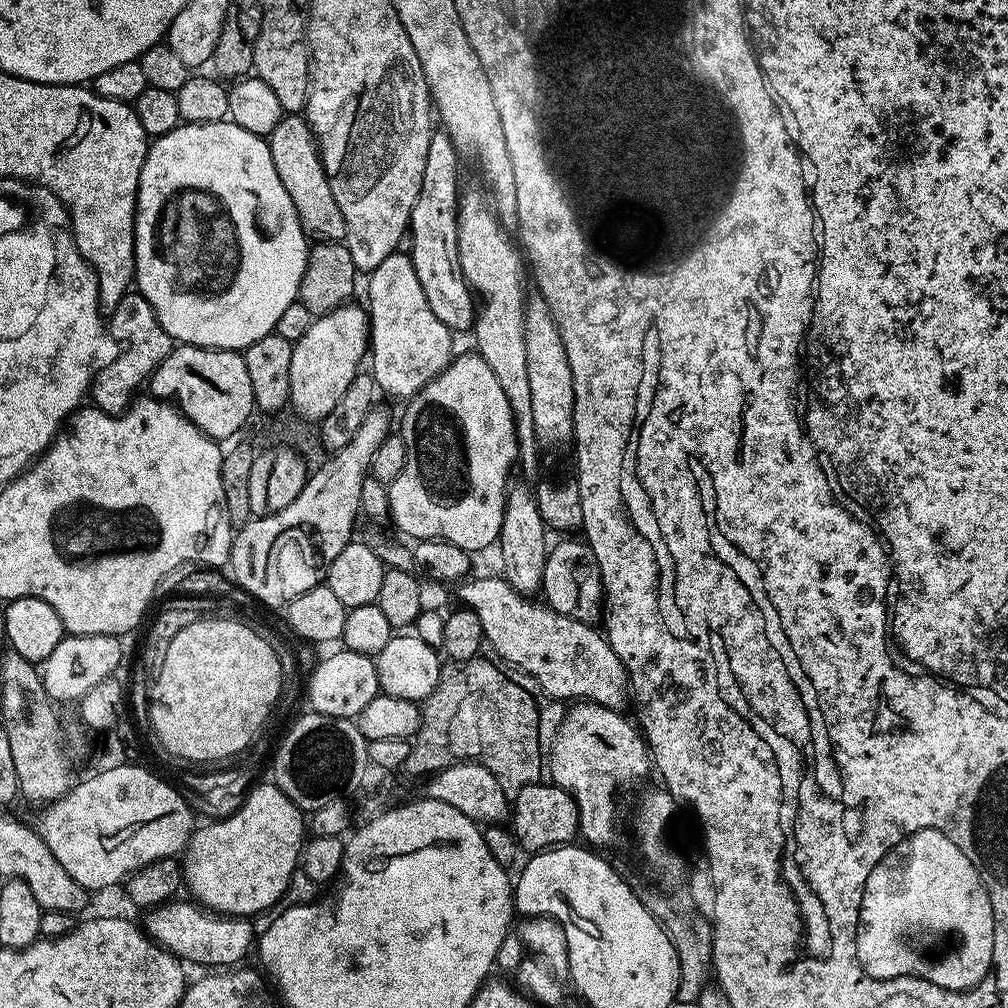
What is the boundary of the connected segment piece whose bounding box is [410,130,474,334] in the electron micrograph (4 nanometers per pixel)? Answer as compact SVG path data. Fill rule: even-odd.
M443 130L433 131L418 202L414 202L412 211L410 255L414 270L418 270L418 282L422 282L426 302L430 302L430 310L434 310L434 315L453 334L460 334L464 331L467 333L473 327L474 296L467 283L461 279L460 255L456 245L456 209L462 192L462 188L456 185L456 156L458 150L448 133Z

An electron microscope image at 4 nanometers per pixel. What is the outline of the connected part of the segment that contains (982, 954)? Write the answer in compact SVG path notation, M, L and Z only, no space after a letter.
M933 828L915 832L913 836L908 836L898 846L891 848L882 858L882 862L874 866L870 878L866 878L862 906L858 910L856 921L856 958L859 971L874 979L894 979L896 981L899 981L902 976L917 976L920 980L929 980L930 983L937 984L944 992L966 992L976 984L982 983L991 972L993 954L994 910L988 897L988 891L978 870L970 862L970 858L966 858L966 854L962 854L962 850L958 850L958 846L954 846L954 842L946 838L946 834Z

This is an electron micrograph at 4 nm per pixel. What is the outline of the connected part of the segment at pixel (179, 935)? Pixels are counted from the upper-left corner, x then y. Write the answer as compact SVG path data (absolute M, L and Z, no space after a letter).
M190 900L178 901L168 901L167 904L161 904L145 915L145 931L155 943L189 965L198 964L212 970L235 967L245 961L243 959L256 942L256 929L254 930L249 919L228 917L205 910Z

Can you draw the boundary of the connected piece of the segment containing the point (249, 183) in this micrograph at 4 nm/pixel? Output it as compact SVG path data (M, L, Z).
M225 118L205 124L181 122L174 130L170 130L170 134L157 136L149 143L136 191L134 288L135 291L143 294L146 302L150 302L162 330L166 330L166 334L170 334L173 341L193 344L199 348L243 350L258 342L258 338L266 338L270 333L275 332L278 318L282 318L286 306L297 303L302 274L306 270L308 261L309 247L309 237L304 235L302 226L298 222L298 214L294 210L294 204L290 202L290 194L286 194L286 186L282 186L282 178L278 178L278 170L274 170L274 158L270 158L270 146L265 137L250 134L250 130L242 130L242 126L233 124L231 119Z

